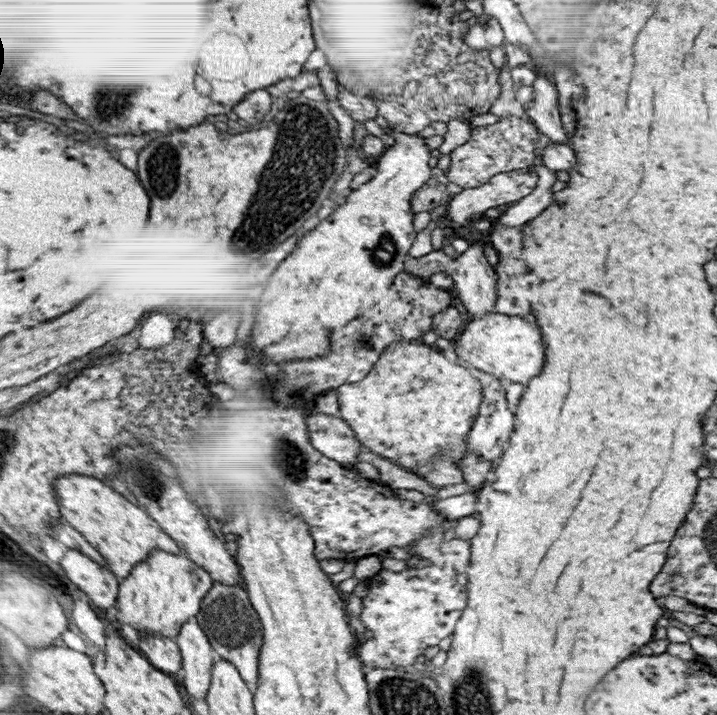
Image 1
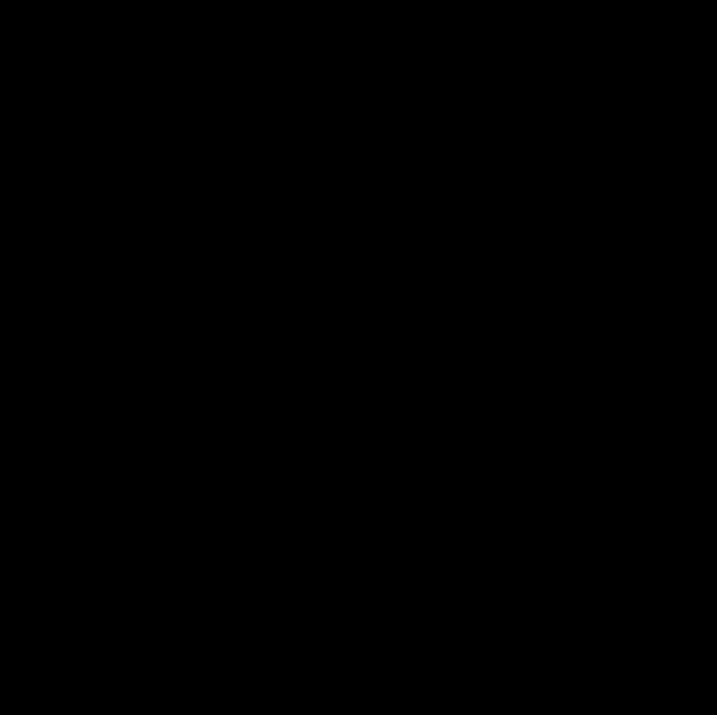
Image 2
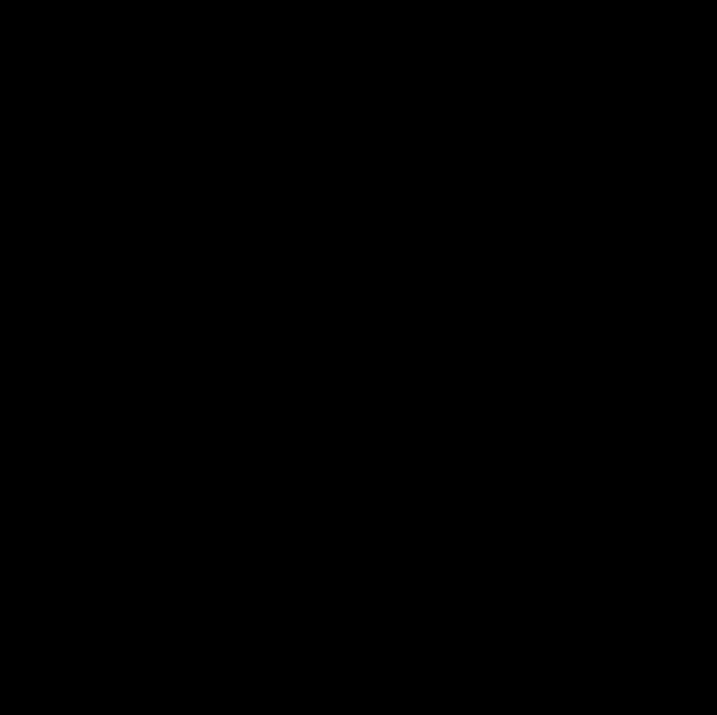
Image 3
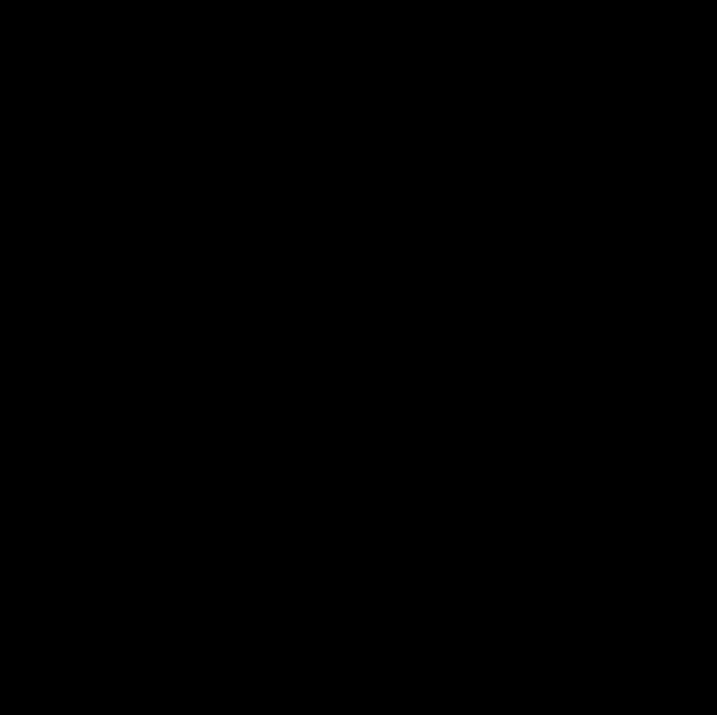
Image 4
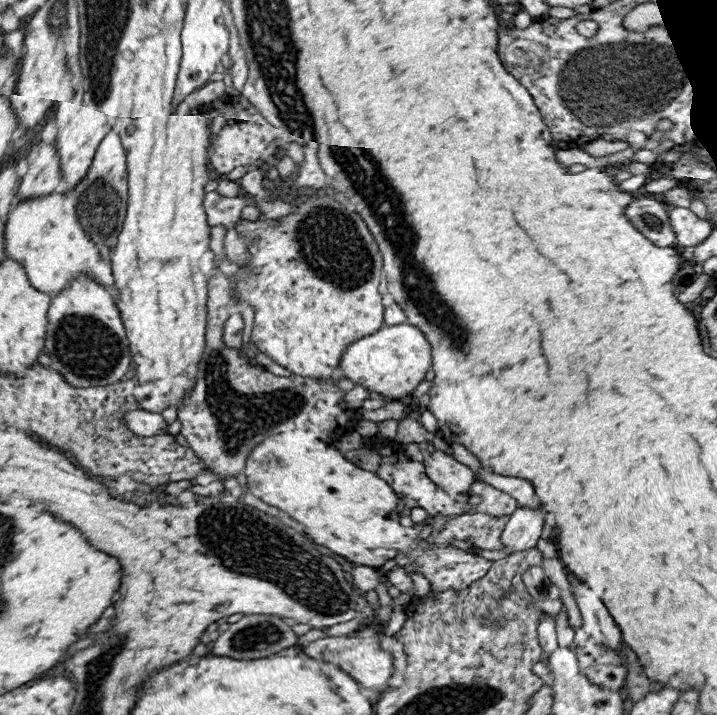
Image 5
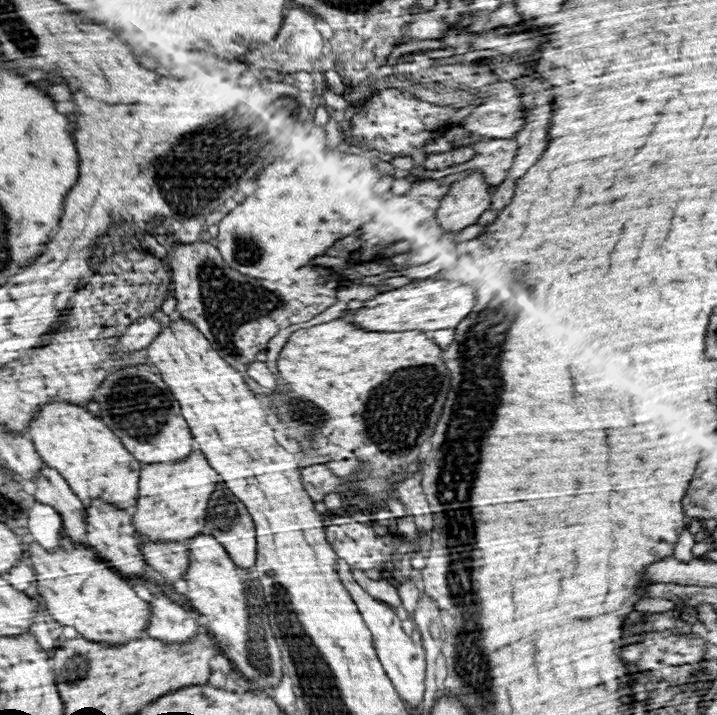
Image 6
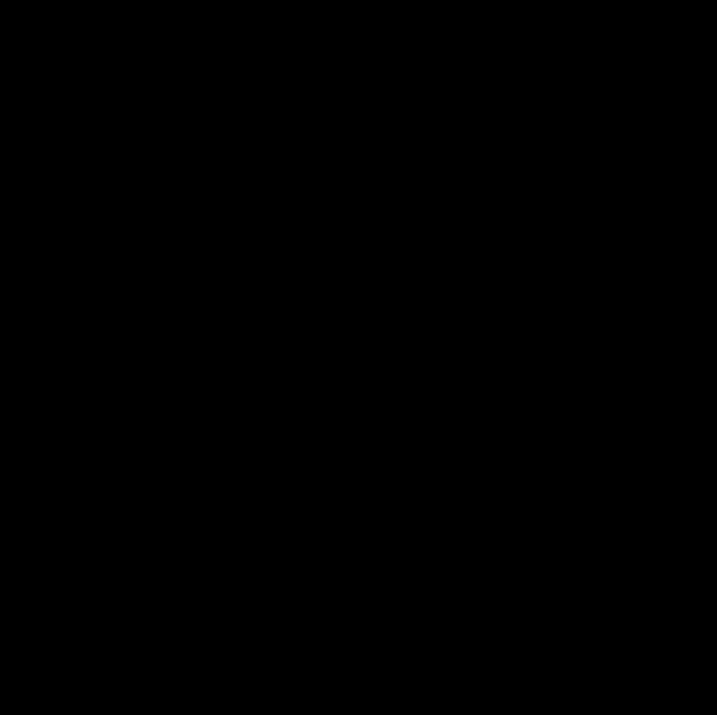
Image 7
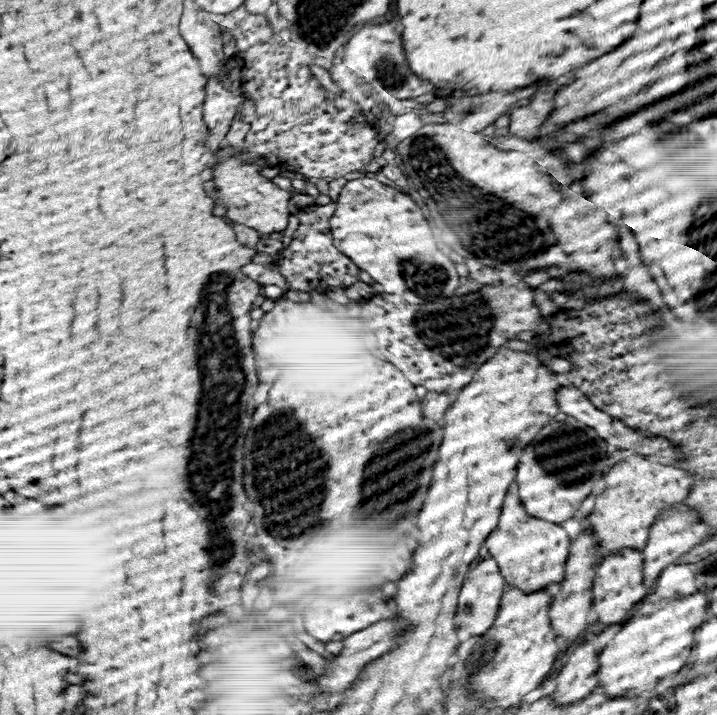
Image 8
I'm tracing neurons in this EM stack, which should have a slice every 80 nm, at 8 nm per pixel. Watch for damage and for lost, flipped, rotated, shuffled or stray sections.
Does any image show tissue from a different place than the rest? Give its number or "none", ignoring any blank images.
none

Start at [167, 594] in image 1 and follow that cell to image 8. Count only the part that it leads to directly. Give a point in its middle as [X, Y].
[532, 554]

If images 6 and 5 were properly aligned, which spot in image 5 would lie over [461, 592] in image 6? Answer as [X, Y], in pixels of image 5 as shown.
[280, 80]

